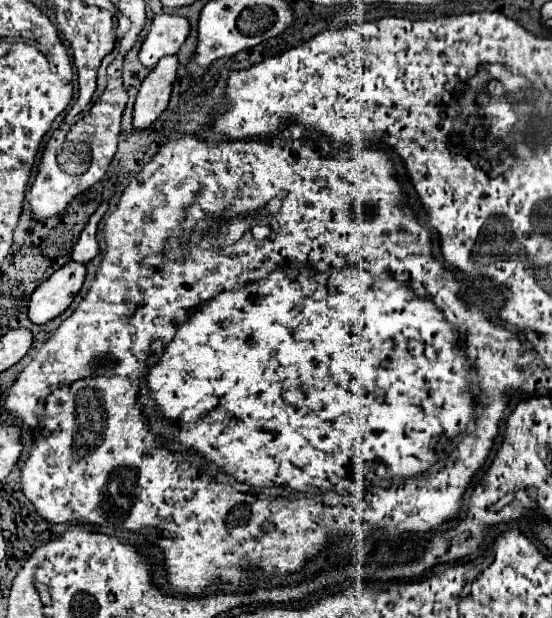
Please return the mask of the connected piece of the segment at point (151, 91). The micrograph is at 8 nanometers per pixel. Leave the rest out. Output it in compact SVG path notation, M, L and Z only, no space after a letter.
M176 55L164 57L164 61L160 61L160 65L152 73L148 73L148 77L142 81L134 103L134 121L132 121L134 129L140 131L148 129L166 109L172 83L176 79L176 69L178 69Z

